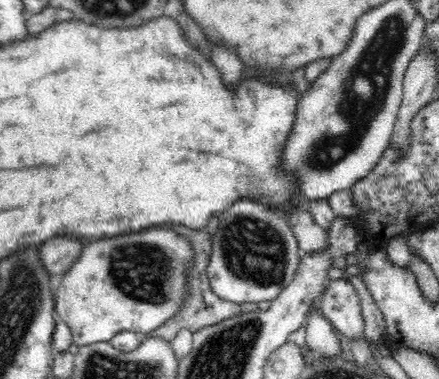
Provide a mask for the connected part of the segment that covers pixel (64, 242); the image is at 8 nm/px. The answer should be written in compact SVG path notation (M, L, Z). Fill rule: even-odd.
M69 235L51 237L41 245L41 259L49 274L64 274L83 251L83 243Z

